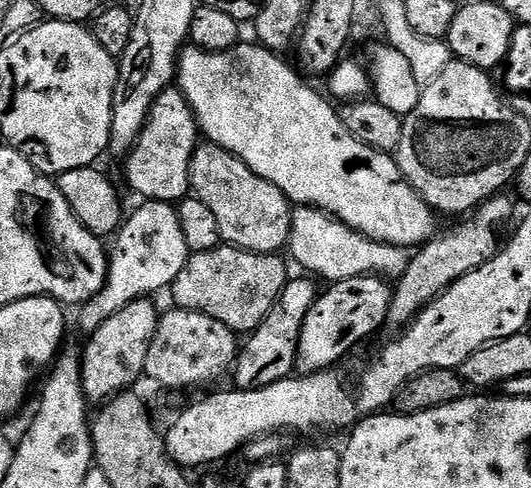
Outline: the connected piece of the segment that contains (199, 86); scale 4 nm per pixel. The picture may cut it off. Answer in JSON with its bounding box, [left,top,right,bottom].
[177,41,436,249]

